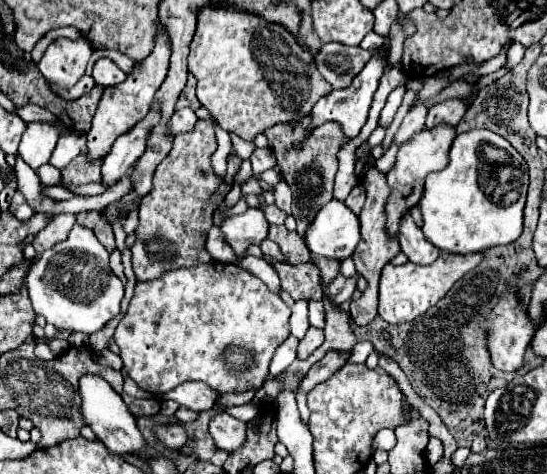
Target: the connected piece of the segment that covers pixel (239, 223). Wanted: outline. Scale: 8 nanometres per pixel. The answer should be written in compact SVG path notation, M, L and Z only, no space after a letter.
M249 208L239 216L229 216L221 224L221 230L223 230L229 246L237 254L243 254L247 246L261 244L267 238L269 222L267 222L263 210L251 210Z

